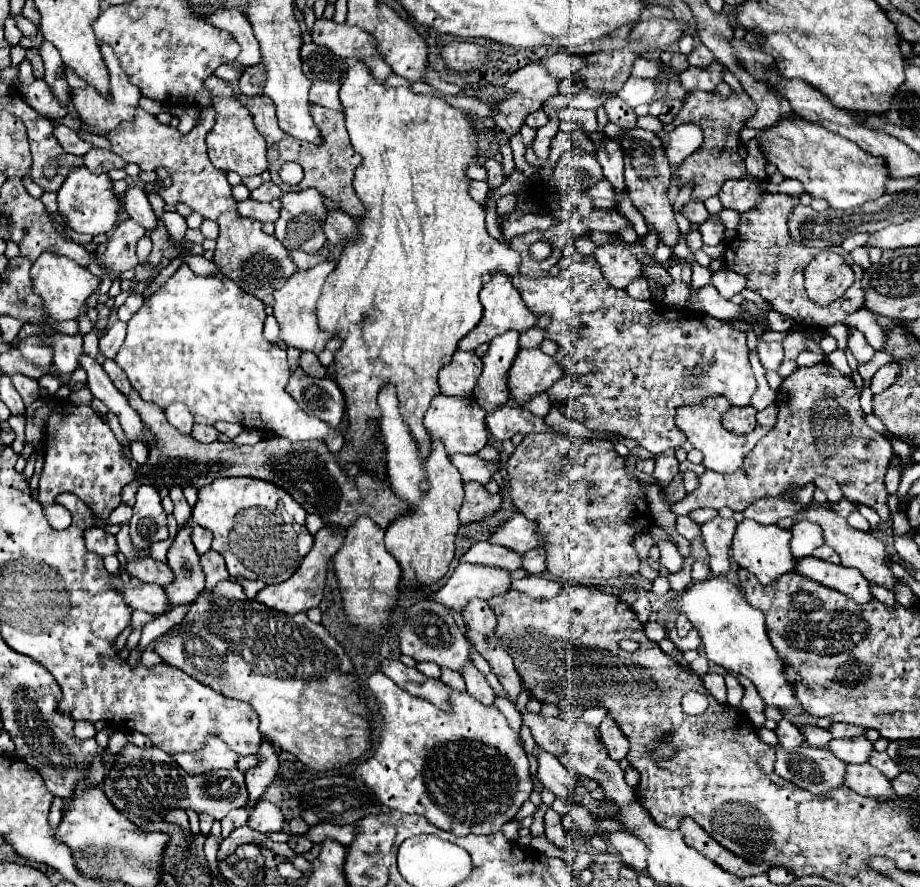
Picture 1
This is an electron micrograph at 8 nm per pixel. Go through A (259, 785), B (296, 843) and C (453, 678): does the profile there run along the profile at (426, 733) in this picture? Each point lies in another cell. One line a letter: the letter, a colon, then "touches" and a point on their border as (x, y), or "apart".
A: apart
B: apart
C: touches (457, 689)

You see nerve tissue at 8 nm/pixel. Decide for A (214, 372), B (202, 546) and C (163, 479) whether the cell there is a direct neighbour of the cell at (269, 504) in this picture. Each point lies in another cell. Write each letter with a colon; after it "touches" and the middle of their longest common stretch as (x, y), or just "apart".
A: apart
B: touches (206, 529)
C: touches (261, 479)

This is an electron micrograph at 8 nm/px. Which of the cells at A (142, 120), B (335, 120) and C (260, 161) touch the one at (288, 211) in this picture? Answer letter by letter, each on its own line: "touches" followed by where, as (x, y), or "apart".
A: touches (281, 243)
B: touches (307, 189)
C: apart

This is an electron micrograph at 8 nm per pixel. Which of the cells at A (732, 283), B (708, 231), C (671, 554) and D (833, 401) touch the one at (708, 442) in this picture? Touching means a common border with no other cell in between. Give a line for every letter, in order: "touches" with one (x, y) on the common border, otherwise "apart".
A: apart
B: apart
C: apart
D: touches (772, 428)

